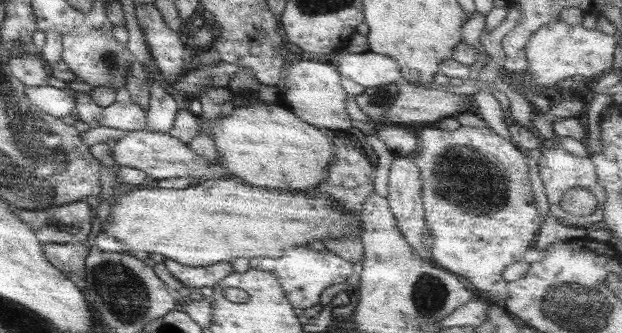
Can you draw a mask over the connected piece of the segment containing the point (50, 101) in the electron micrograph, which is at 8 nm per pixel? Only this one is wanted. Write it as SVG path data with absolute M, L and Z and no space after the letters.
M52 86L24 88L24 96L29 104L40 110L44 115L62 119L66 115L74 114L74 99L62 89Z

